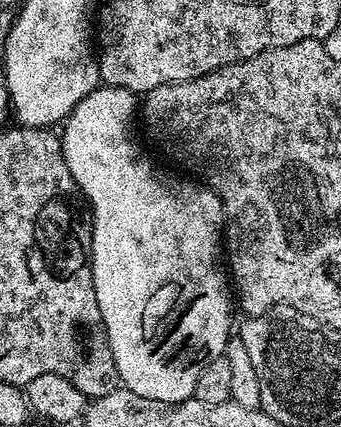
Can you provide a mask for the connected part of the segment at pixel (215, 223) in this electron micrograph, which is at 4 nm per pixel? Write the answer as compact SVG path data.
M101 84L99 87L92 89L90 95L86 95L86 99L82 99L74 107L74 111L69 117L62 123L62 130L59 134L60 146L62 147L62 155L66 159L66 167L70 167L70 175L74 175L76 182L80 184L80 191L84 195L84 200L88 202L90 206L90 212L92 215L92 248L90 250L90 264L92 266L92 282L94 283L94 295L98 295L98 311L102 311L102 319L104 320L104 326L108 332L108 342L112 348L112 354L114 355L114 363L118 367L118 375L120 376L120 383L123 388L134 391L134 395L142 395L142 399L158 399L159 401L187 401L196 392L196 384L198 383L198 375L200 369L206 367L206 363L210 363L214 359L225 356L228 342L230 340L230 334L228 332L232 329L232 305L230 300L230 281L226 276L225 270L222 268L222 234L224 231L224 208L220 202L220 196L216 194L216 190L204 185L191 185L190 182L184 181L180 185L180 193L175 193L168 185L163 185L164 177L158 170L152 166L152 161L146 154L140 150L140 145L136 141L132 141L132 120L138 117L138 97L137 94L131 93L128 89L122 87L114 87L113 85Z

